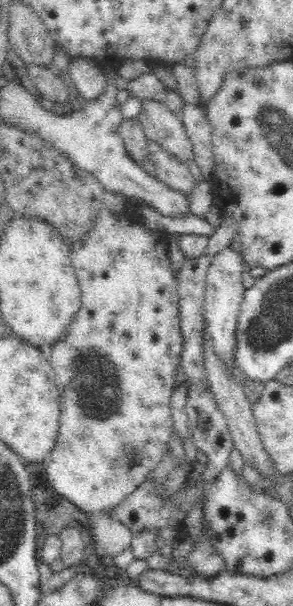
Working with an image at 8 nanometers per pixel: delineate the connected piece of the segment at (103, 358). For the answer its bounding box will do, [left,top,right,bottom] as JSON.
[45,209,184,517]

